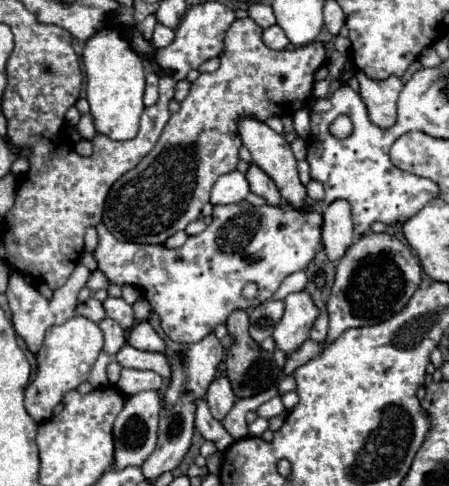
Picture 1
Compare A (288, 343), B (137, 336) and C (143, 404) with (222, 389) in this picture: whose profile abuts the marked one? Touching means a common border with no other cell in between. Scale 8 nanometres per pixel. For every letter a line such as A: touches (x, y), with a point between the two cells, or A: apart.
A: apart
B: apart
C: apart

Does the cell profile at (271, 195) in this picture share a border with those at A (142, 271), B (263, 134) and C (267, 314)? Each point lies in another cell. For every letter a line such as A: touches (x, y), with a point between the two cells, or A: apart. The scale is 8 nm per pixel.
A: touches (274, 205)
B: touches (269, 177)
C: apart

